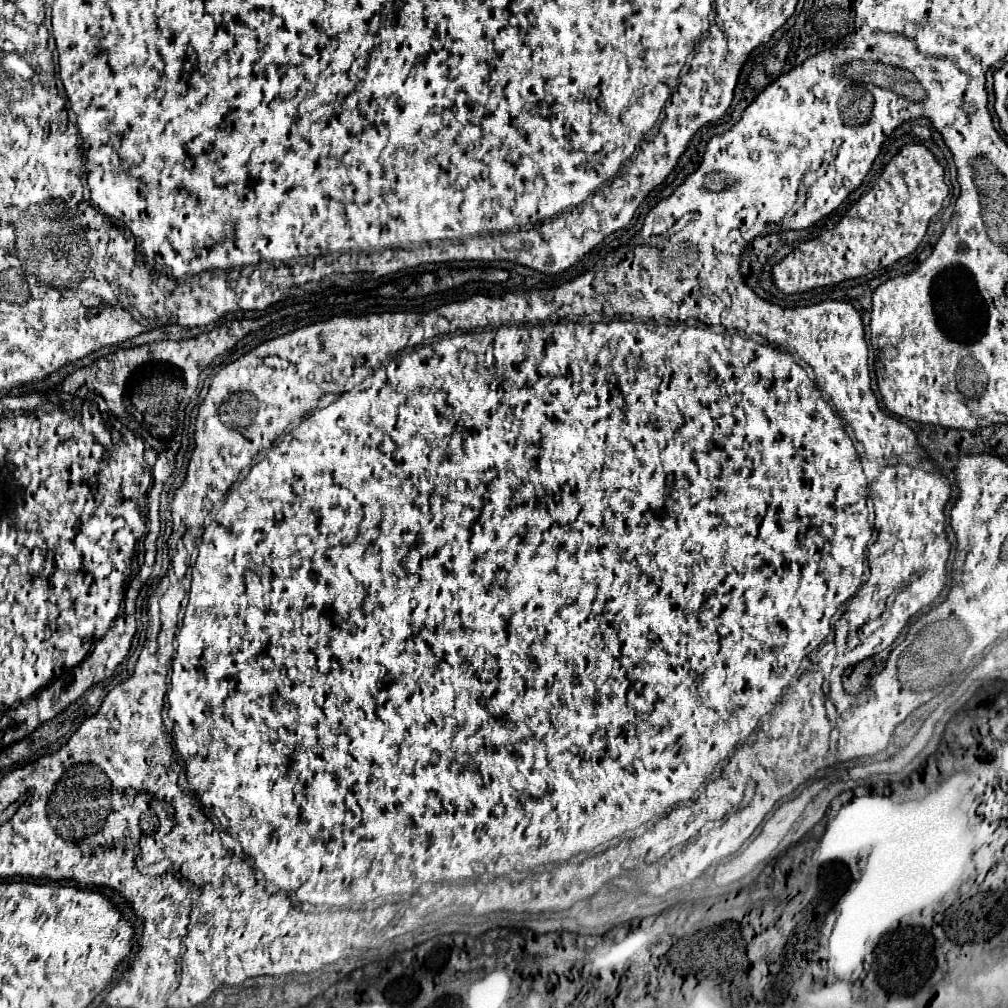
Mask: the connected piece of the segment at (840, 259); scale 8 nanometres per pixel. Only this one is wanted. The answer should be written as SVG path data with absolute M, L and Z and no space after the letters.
M923 144L903 146L885 166L875 190L867 192L833 230L803 242L797 250L773 264L771 278L775 288L783 294L807 292L839 284L847 278L865 276L897 262L915 252L947 194L949 188L945 184L943 166L937 158Z

